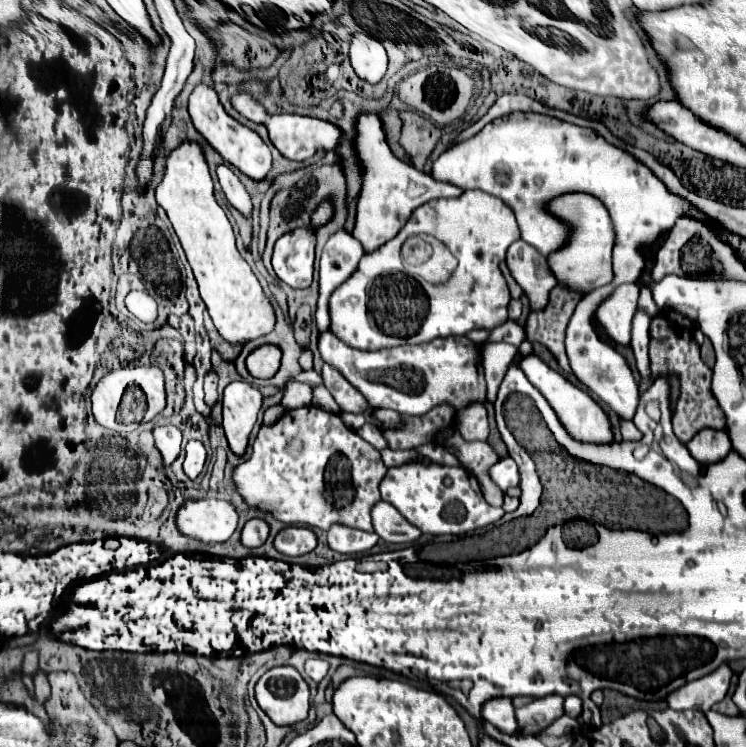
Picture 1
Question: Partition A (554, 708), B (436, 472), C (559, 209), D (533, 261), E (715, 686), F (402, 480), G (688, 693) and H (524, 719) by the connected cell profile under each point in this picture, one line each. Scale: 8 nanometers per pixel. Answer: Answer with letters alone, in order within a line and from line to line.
A H
B F
C
D
E G

